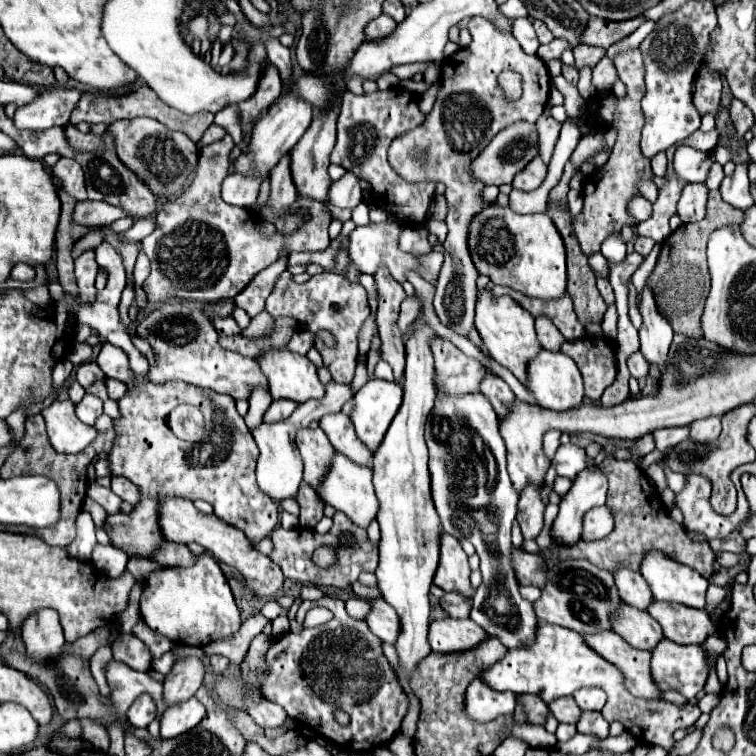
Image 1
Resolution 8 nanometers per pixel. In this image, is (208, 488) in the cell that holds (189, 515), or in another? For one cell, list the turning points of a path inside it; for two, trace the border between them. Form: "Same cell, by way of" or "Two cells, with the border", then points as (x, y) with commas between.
Two cells, with the border (165, 540), (164, 534), (161, 532), (161, 527), (159, 524), (159, 502), (165, 498), (172, 497), (189, 499), (193, 502)

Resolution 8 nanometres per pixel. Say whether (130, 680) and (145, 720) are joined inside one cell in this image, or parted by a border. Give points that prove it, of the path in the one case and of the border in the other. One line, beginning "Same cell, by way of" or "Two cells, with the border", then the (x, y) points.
Two cells, with the border (125, 720), (132, 703), (143, 694), (152, 696), (153, 702), (157, 707), (157, 714)

